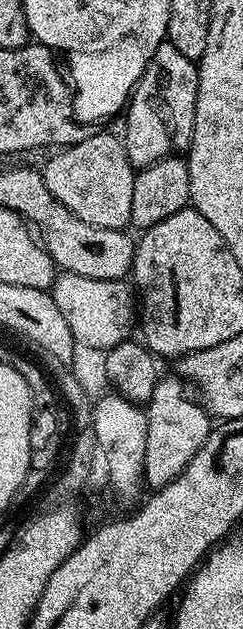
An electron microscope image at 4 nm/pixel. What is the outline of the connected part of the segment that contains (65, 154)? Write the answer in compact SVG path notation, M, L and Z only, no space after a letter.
M99 133L88 137L88 141L80 141L71 147L64 147L53 152L46 167L41 168L42 180L48 185L52 197L66 206L80 221L88 221L88 225L96 225L100 229L123 230L130 223L132 213L132 185L136 169L128 161L126 146L117 134Z

